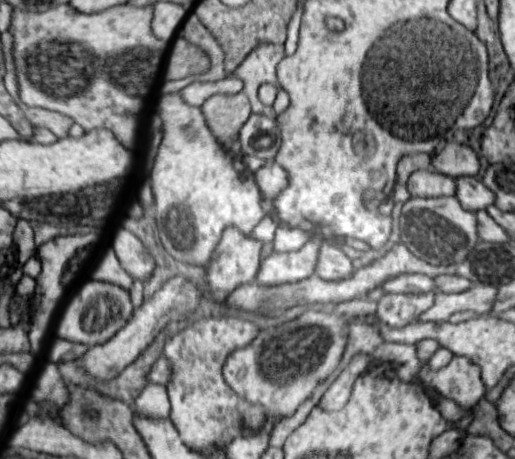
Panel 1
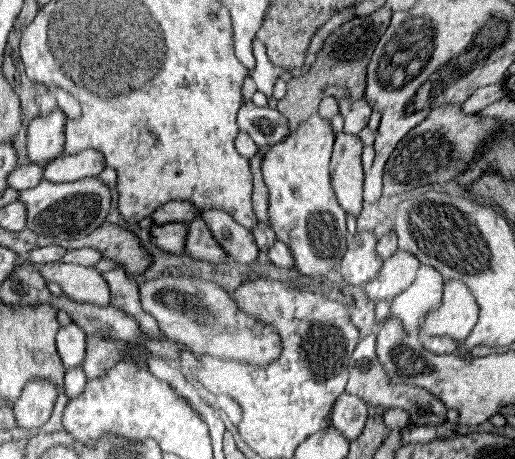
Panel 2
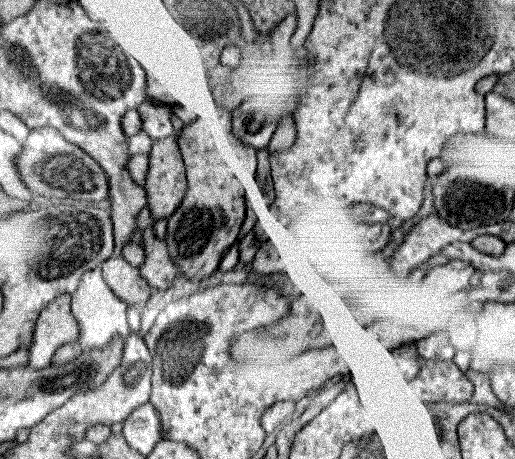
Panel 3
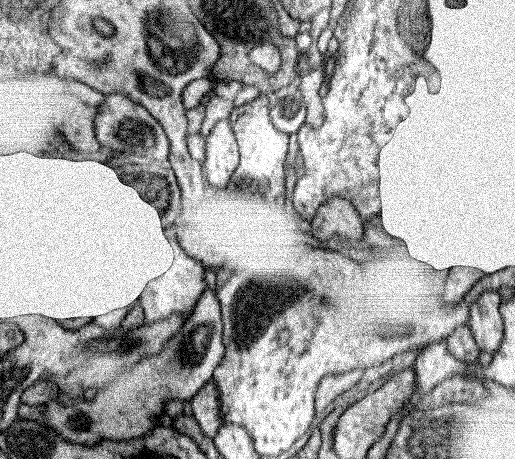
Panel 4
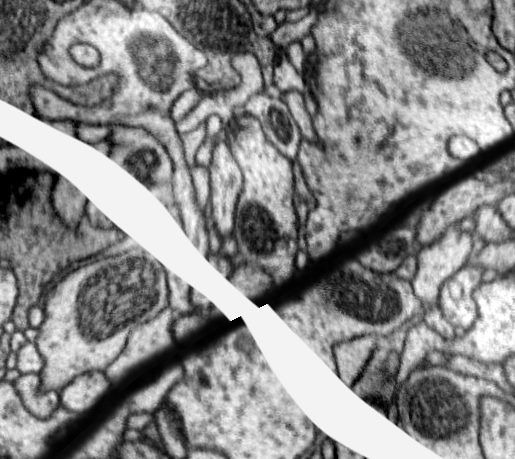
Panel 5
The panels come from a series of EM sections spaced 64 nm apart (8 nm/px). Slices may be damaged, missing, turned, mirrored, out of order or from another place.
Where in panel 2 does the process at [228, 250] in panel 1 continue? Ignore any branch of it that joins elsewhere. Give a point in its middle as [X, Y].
[280, 256]

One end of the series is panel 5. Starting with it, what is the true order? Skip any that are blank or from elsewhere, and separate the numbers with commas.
5, 4, 3, 2, 1

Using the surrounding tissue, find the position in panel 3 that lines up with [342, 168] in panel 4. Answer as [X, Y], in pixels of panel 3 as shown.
[317, 188]

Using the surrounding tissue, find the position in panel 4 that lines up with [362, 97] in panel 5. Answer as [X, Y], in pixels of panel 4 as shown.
[371, 79]

